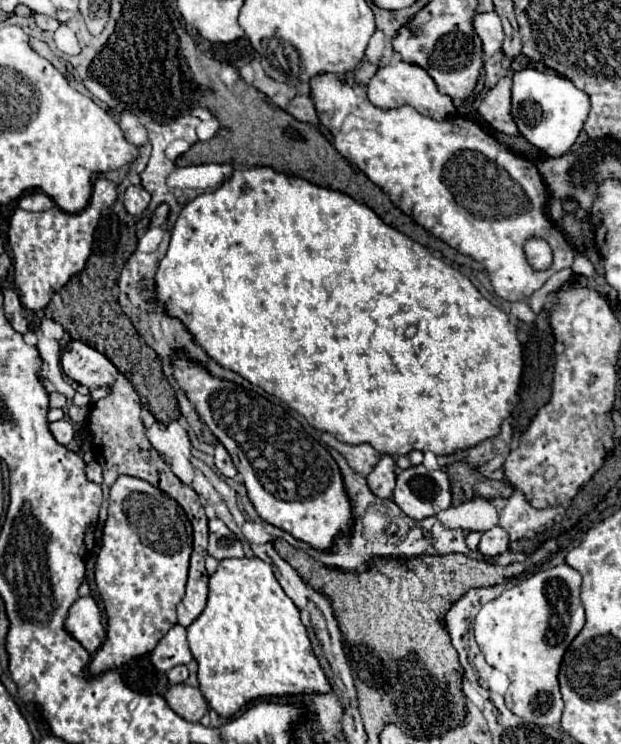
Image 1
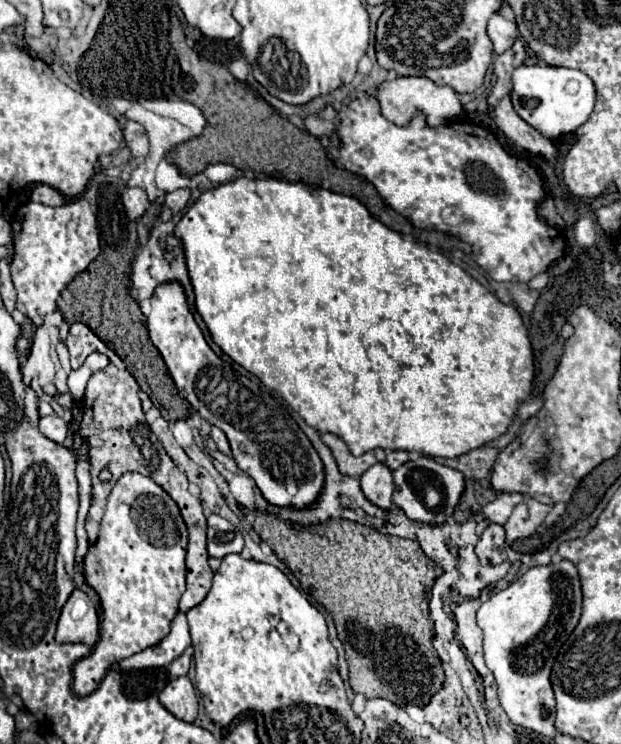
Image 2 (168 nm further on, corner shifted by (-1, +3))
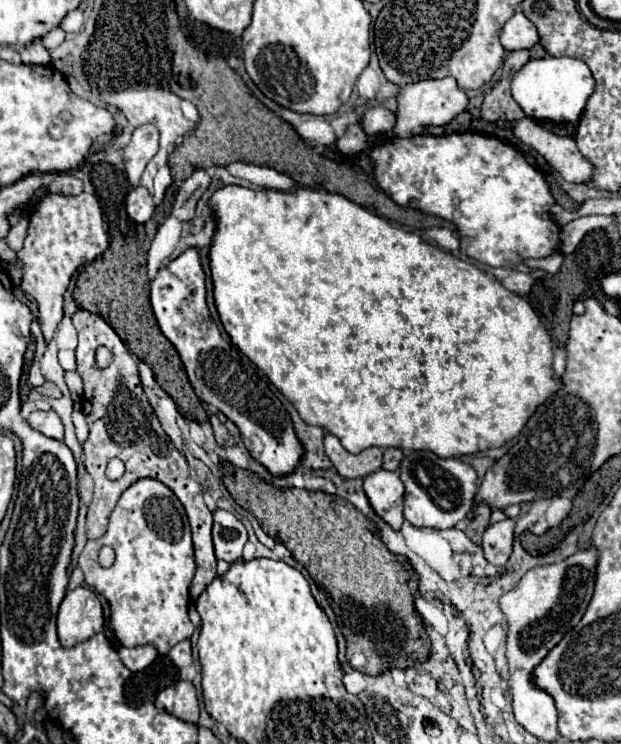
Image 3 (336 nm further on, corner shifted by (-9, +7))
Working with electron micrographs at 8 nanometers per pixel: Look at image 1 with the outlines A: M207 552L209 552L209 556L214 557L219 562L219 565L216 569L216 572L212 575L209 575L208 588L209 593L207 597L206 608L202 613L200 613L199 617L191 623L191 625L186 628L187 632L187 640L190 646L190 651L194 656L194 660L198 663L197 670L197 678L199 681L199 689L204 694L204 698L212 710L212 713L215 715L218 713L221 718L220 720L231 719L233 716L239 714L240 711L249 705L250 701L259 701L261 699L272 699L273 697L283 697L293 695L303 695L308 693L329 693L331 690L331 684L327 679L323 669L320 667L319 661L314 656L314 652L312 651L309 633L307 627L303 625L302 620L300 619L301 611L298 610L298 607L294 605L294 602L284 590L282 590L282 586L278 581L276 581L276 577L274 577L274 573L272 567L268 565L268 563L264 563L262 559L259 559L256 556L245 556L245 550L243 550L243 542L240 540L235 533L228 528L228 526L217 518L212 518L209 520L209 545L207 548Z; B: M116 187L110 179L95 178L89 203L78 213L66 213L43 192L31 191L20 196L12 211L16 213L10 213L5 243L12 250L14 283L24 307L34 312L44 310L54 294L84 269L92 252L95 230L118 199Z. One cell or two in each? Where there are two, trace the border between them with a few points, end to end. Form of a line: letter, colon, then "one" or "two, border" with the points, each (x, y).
A: two, border (245, 556), (226, 557), (218, 561)
B: two, border (55, 206), (39, 211), (16, 207)

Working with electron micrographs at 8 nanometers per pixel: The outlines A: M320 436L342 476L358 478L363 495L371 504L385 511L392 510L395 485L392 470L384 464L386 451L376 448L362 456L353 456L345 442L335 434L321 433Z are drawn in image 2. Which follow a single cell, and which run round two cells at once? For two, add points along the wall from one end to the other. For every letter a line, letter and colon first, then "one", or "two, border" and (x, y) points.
A: two, border (383, 463), (374, 463), (359, 478)

